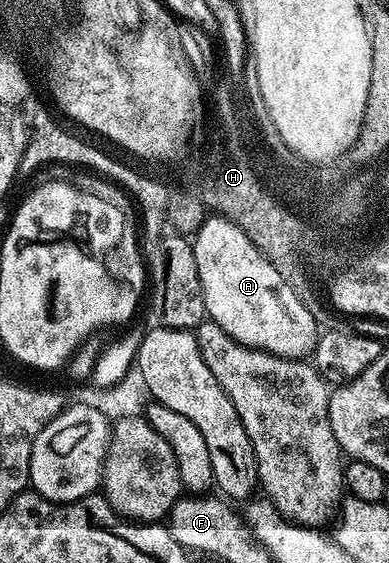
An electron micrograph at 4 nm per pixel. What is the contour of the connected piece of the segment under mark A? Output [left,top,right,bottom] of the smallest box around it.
[192,215,320,359]

